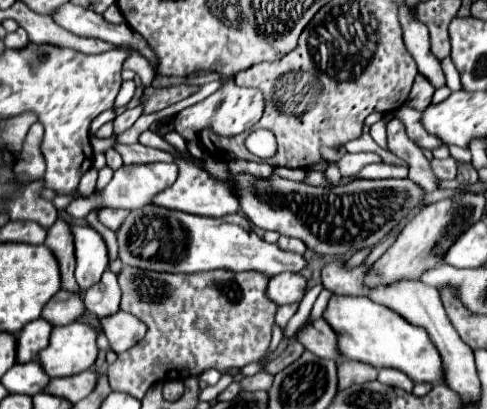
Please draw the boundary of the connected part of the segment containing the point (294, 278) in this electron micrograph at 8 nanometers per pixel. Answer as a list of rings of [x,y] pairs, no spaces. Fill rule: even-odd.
[[[280,273],[268,281],[266,297],[276,305],[298,303],[304,297],[306,279],[300,273]]]

